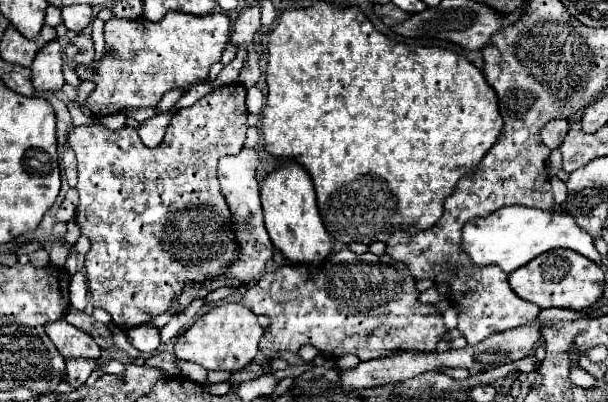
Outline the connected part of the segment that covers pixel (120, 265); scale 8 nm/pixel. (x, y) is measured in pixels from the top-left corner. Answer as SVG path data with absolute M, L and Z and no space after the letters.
M240 83L212 91L172 117L166 137L156 149L144 147L138 137L138 127L108 131L98 119L90 125L74 127L68 135L68 143L78 159L76 191L80 193L80 201L76 207L76 223L92 243L86 255L92 305L106 309L120 329L138 327L166 311L170 299L182 293L184 283L214 279L224 273L226 261L236 259L230 209L220 193L216 165L220 157L236 155L244 147L248 129L244 101L246 89Z

